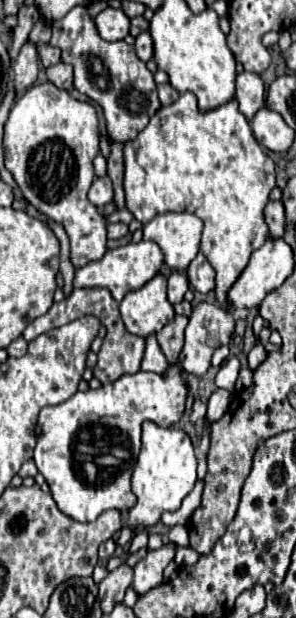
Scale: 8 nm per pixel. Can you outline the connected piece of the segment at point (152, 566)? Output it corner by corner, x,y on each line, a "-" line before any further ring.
172,543
160,547
158,551
148,551
148,555
134,567
134,591
138,595
146,595
150,589
160,587
164,583
164,569
174,559

